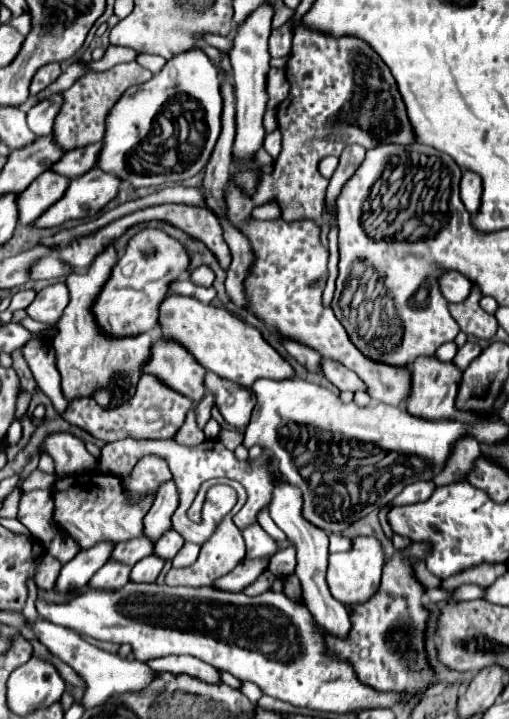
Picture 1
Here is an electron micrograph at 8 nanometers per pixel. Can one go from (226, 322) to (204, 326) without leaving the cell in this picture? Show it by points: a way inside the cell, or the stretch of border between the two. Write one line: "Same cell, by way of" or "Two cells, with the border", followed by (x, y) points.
Same cell, by way of (222, 321)

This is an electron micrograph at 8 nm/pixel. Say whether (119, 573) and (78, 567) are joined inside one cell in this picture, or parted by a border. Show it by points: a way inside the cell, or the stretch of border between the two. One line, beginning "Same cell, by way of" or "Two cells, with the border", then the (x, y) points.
Two cells, with the border (87, 587), (87, 584), (90, 582), (90, 579), (92, 579), (92, 577), (96, 574), (96, 571), (98, 571), (98, 569), (101, 569), (110, 560)

